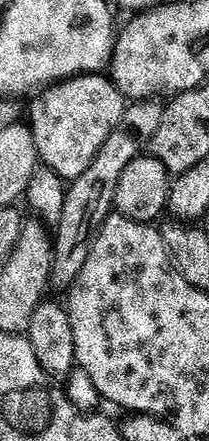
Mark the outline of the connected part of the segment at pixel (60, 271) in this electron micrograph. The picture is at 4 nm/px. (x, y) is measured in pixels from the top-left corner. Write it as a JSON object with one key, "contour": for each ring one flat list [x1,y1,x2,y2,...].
{"contour":[[157,101,135,102,127,105,120,124,108,136,104,148,92,160,88,172,84,176,73,179,69,183,64,200,64,212,56,224,54,243,54,270,50,274,53,289,69,291,74,281,84,272,84,264,88,264,88,252,92,252,94,238,104,228,104,224,115,213,114,201,116,188,120,188,120,176,124,176,124,168,132,164,149,147,152,136,160,129,163,107]]}

